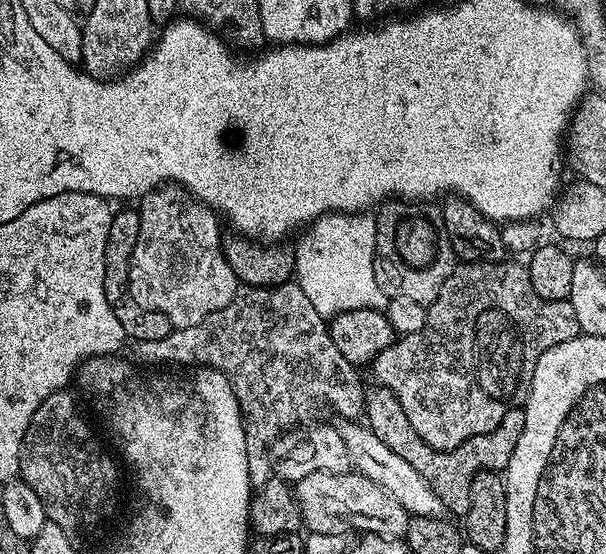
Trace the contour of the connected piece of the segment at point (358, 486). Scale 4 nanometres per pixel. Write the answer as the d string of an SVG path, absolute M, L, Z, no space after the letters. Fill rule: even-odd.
M356 470L344 472L316 472L296 481L295 495L301 508L301 519L309 532L331 534L344 533L345 528L354 528L357 534L372 534L390 538L404 537L411 519L409 513L371 478Z

